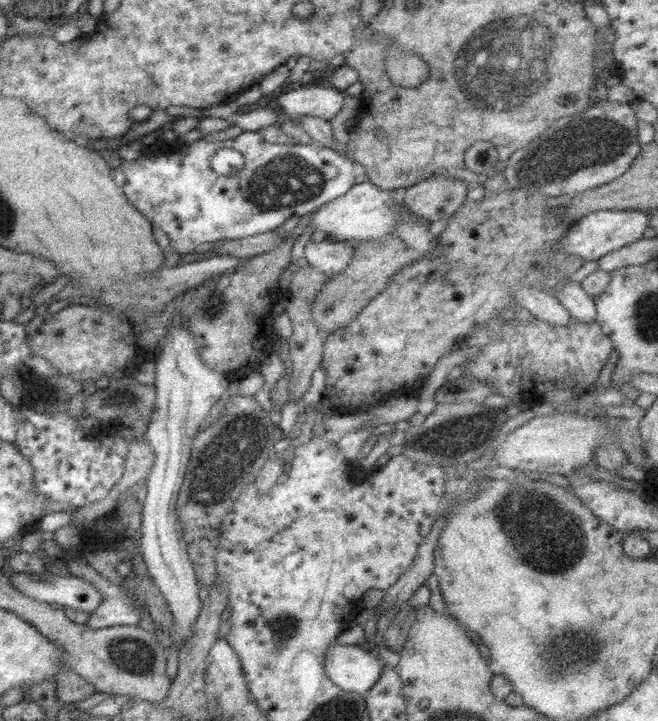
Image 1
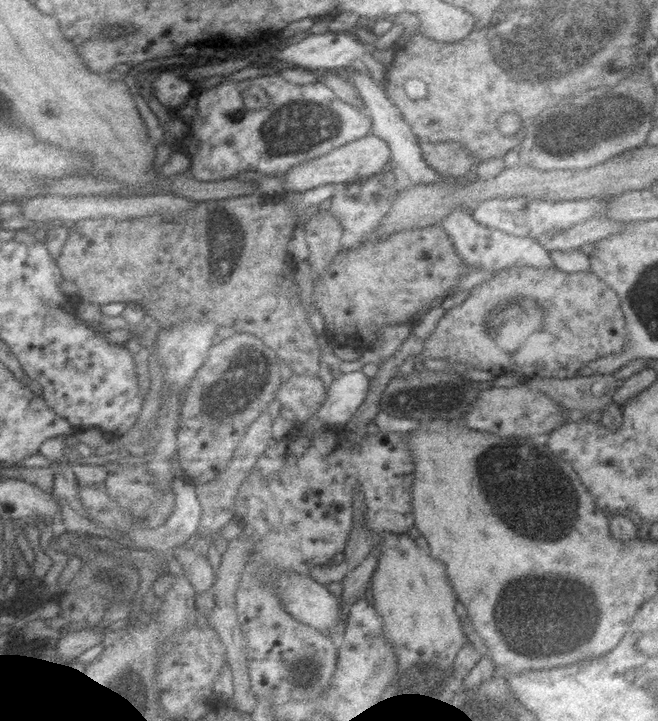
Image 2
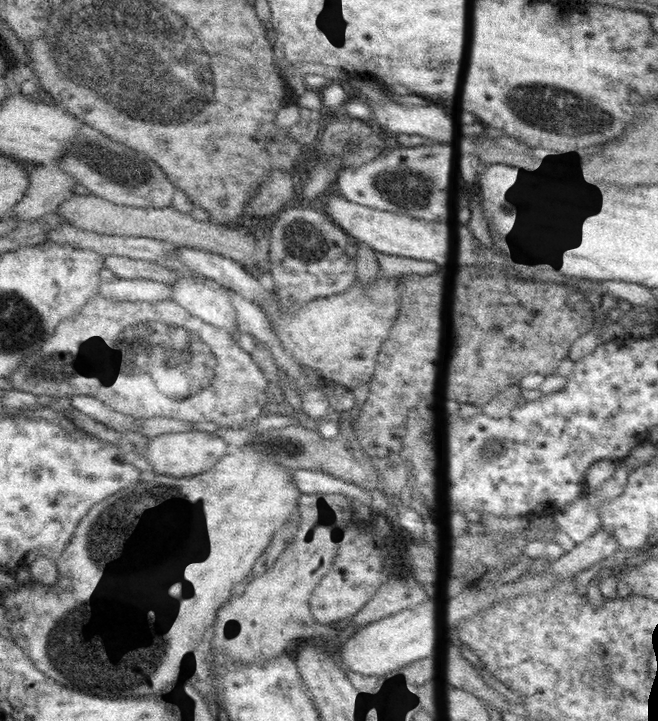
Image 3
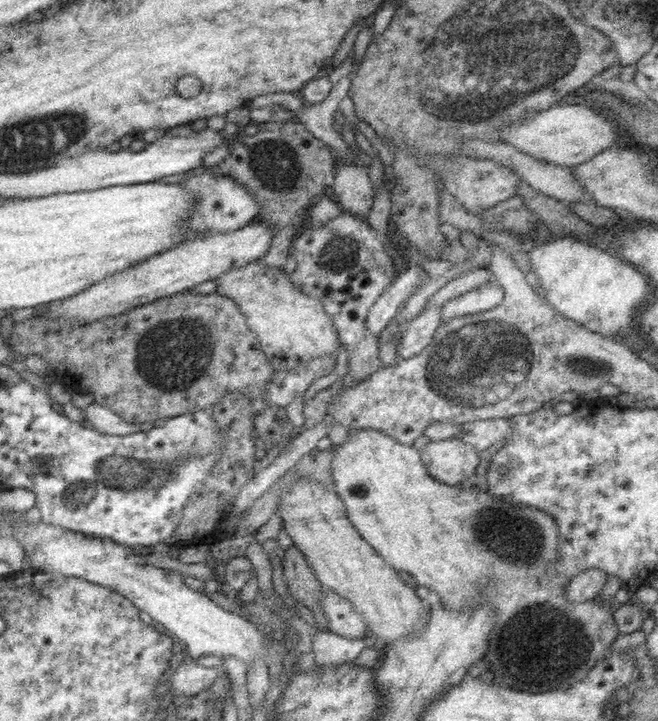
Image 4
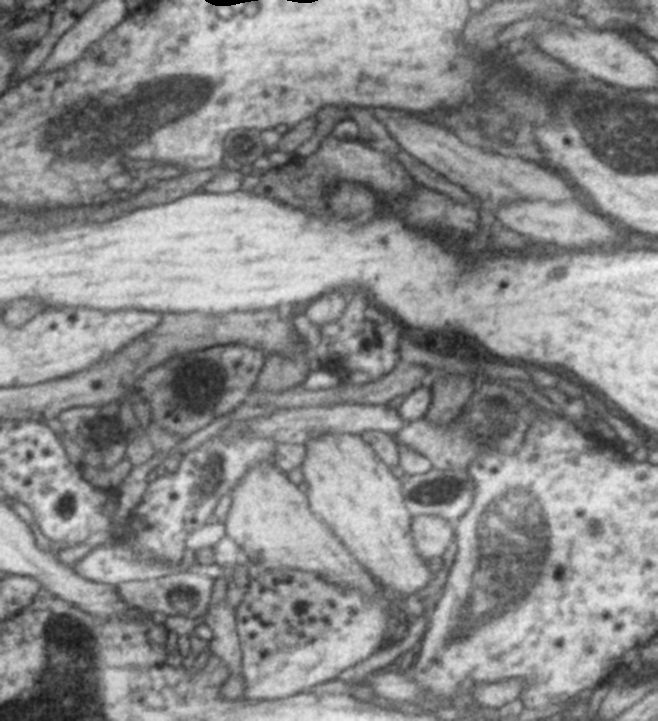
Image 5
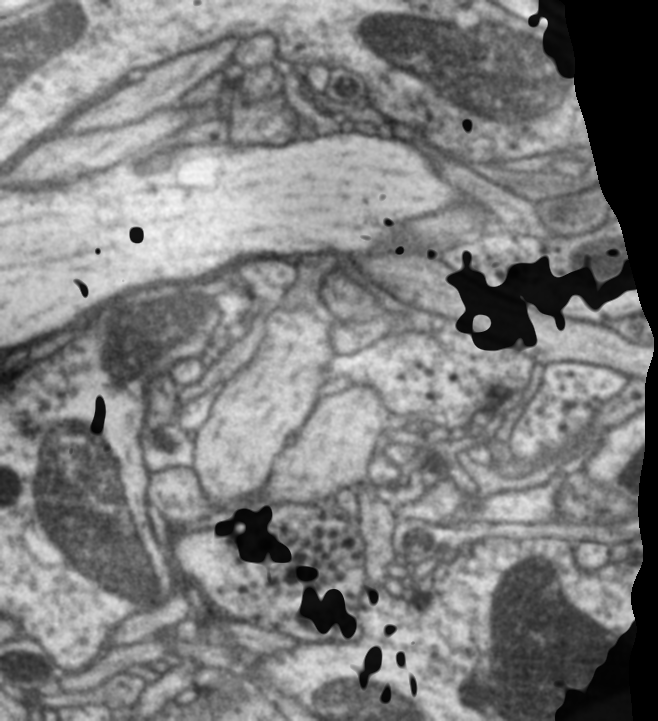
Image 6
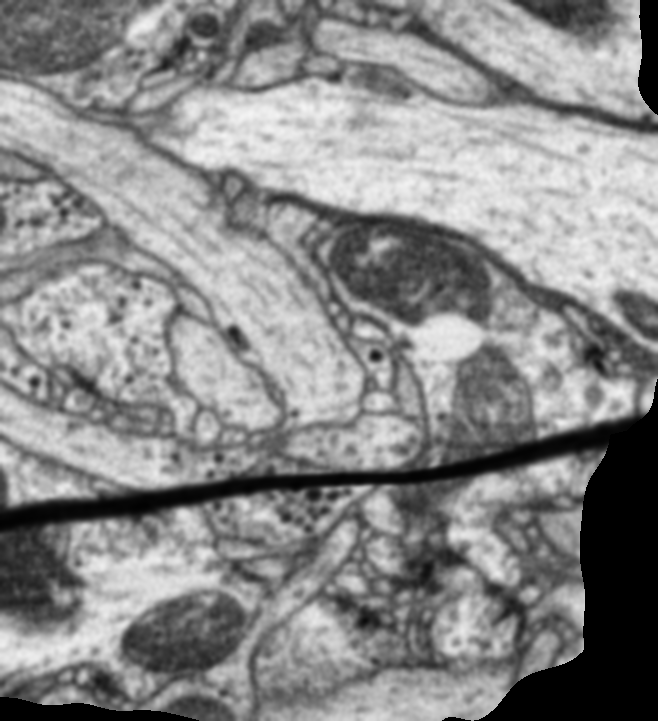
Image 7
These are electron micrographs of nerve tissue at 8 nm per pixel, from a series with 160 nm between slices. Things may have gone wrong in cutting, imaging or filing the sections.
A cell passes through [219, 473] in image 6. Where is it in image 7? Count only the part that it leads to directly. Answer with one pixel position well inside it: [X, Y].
[260, 302]

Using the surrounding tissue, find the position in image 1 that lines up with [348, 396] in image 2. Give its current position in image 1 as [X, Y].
[346, 450]

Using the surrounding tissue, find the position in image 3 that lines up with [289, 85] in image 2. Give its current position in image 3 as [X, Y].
[409, 146]

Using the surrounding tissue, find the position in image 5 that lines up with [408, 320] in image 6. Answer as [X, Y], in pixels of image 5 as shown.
[181, 376]

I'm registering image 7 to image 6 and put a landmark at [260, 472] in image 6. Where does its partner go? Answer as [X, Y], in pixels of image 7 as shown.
[308, 423]

